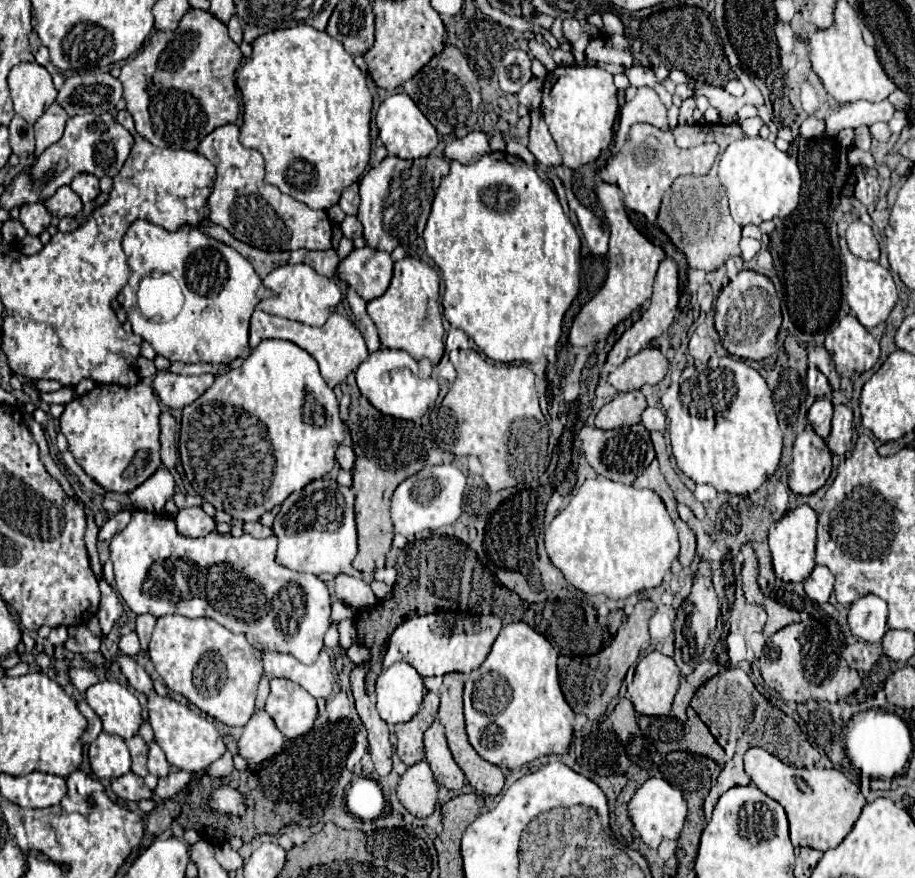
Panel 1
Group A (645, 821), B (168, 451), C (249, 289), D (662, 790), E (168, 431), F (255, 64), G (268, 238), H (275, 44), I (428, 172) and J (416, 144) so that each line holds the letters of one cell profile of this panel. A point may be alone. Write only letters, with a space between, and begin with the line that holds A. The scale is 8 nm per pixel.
A D
B E
C
F H
G
I
J

